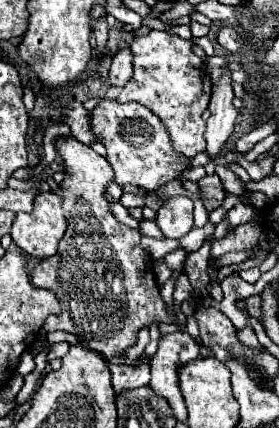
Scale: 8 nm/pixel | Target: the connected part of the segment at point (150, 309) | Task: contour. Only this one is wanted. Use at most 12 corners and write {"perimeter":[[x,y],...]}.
{"perimeter":[[58,137],[68,229],[30,279],[46,333],[112,359],[166,313],[108,159]]}

